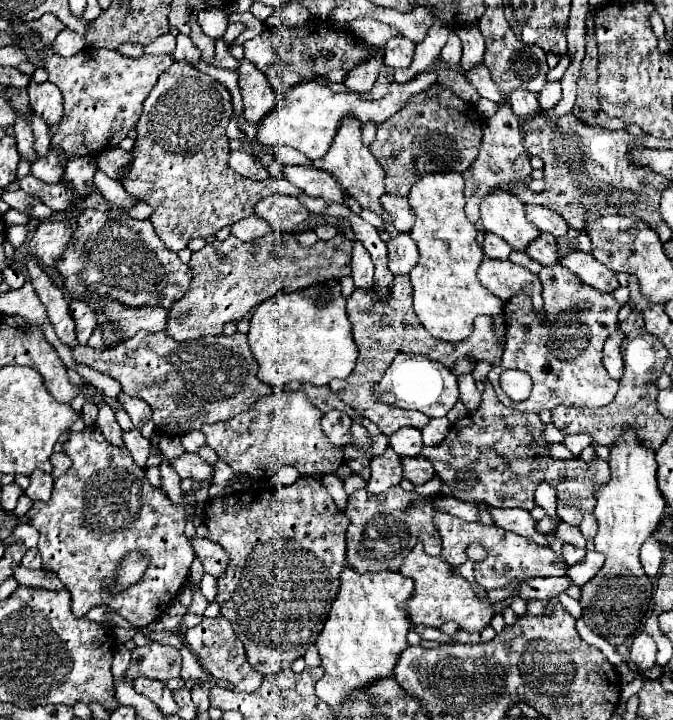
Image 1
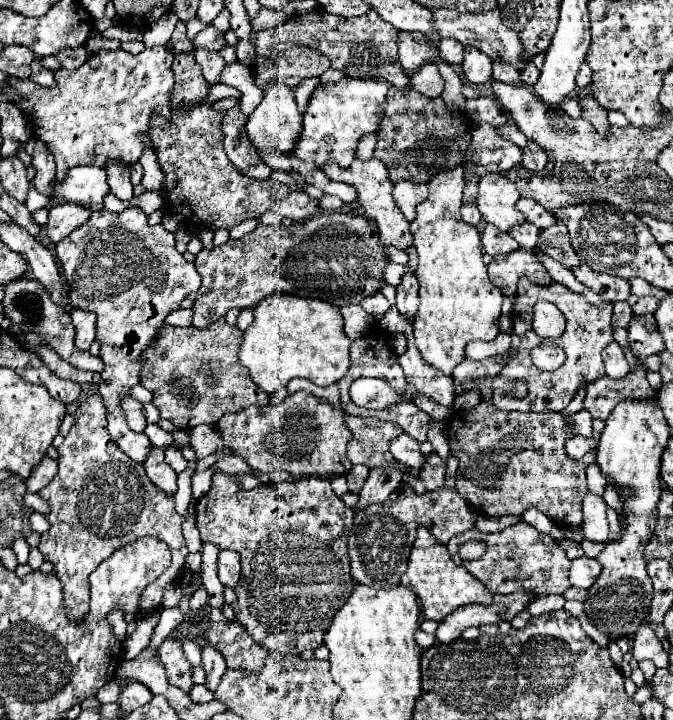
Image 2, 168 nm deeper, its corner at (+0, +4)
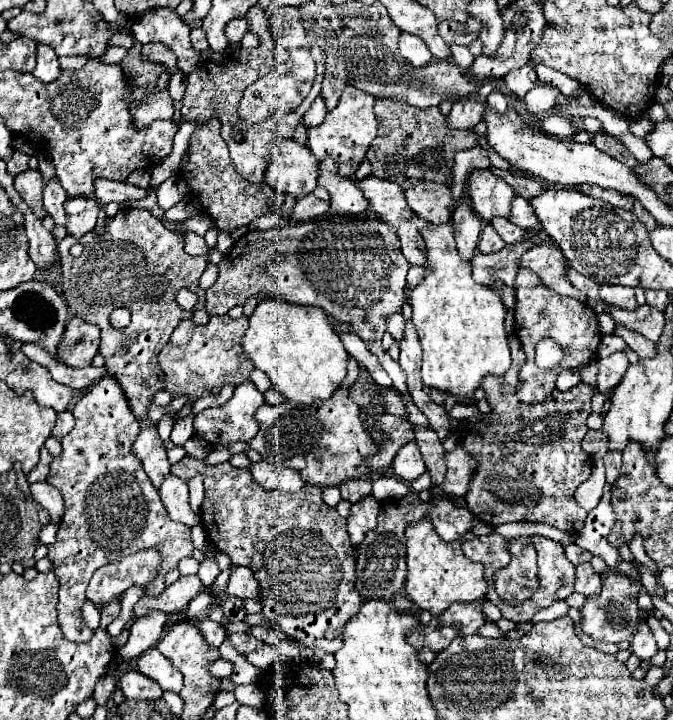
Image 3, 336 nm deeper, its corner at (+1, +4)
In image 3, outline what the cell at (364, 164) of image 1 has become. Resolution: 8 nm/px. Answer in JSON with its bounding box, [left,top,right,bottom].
[351,176,427,264]

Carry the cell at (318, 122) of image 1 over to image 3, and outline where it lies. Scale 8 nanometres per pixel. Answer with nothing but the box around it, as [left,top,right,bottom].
[307,86,377,164]

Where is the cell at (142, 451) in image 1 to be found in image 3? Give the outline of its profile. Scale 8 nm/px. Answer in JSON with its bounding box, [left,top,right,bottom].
[159,474,197,526]

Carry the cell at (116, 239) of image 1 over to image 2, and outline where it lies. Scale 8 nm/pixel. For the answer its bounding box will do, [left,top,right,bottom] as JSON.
[56,206,202,464]

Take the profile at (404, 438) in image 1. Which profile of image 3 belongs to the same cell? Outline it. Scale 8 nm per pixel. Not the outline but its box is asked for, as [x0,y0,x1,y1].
[393,442,425,482]

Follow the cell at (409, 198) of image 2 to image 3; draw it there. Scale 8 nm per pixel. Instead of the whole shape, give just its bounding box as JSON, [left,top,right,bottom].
[405,182,451,222]

